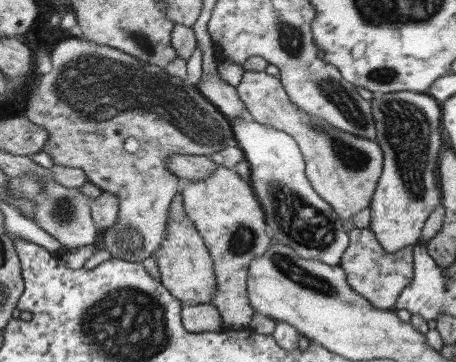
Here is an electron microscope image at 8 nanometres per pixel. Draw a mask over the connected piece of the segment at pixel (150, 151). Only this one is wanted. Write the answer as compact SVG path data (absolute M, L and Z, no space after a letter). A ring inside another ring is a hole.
M71 37L58 42L49 54L51 63L51 71L41 75L38 79L37 88L28 94L25 101L26 109L24 117L31 123L40 125L47 132L47 143L43 147L48 155L50 155L52 165L60 165L61 167L79 167L84 171L86 181L93 183L101 192L109 191L118 199L118 211L115 223L106 229L103 233L103 249L109 251L112 259L137 263L155 253L160 243L164 241L164 233L166 228L166 219L169 217L169 205L172 197L176 194L177 180L167 168L166 159L170 155L205 155L212 154L216 151L224 149L226 146L237 146L233 133L230 130L230 122L228 119L216 111L214 105L205 100L197 93L197 103L187 95L183 81L177 77L166 75L163 69L159 69L149 63L131 57L122 51L113 49L112 47L102 46L85 39Z

